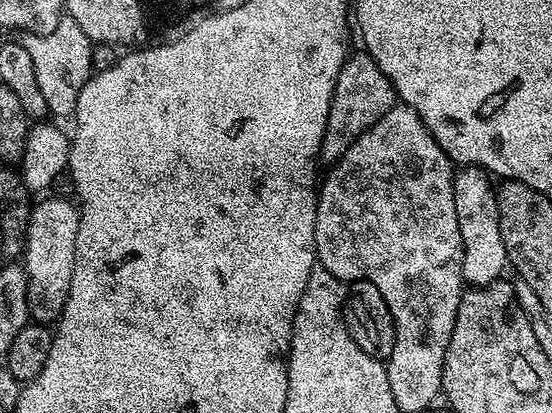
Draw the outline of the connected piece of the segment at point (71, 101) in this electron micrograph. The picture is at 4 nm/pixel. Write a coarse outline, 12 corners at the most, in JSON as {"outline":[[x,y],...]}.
{"outline":[[73,21],[23,34],[51,116],[70,117],[92,74]]}

